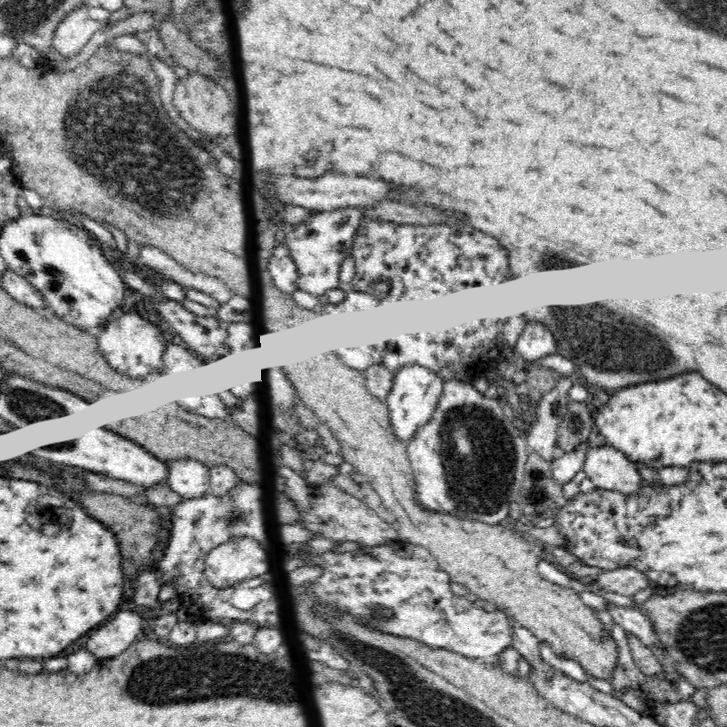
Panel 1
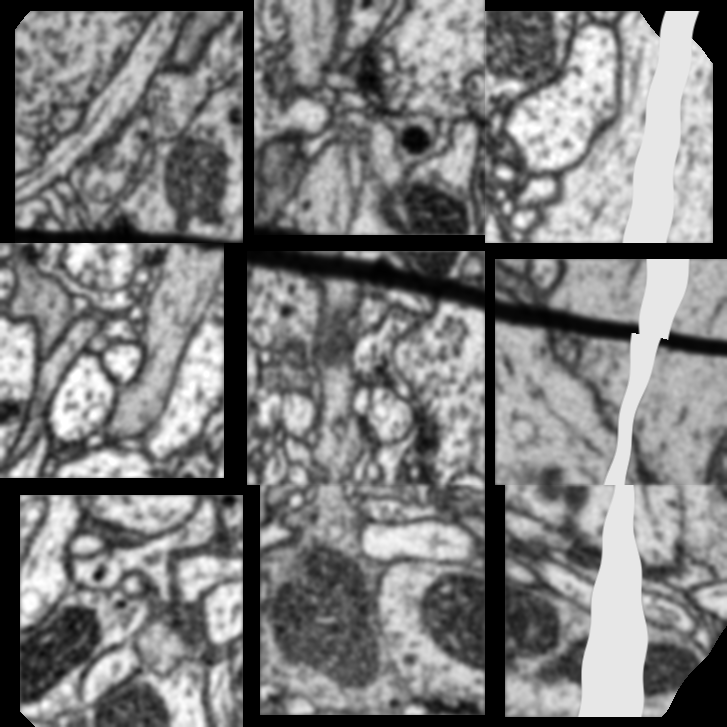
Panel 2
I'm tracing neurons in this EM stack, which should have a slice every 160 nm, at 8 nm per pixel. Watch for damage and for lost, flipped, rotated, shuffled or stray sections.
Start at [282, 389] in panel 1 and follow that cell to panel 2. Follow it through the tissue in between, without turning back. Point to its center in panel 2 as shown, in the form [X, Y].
[298, 412]

